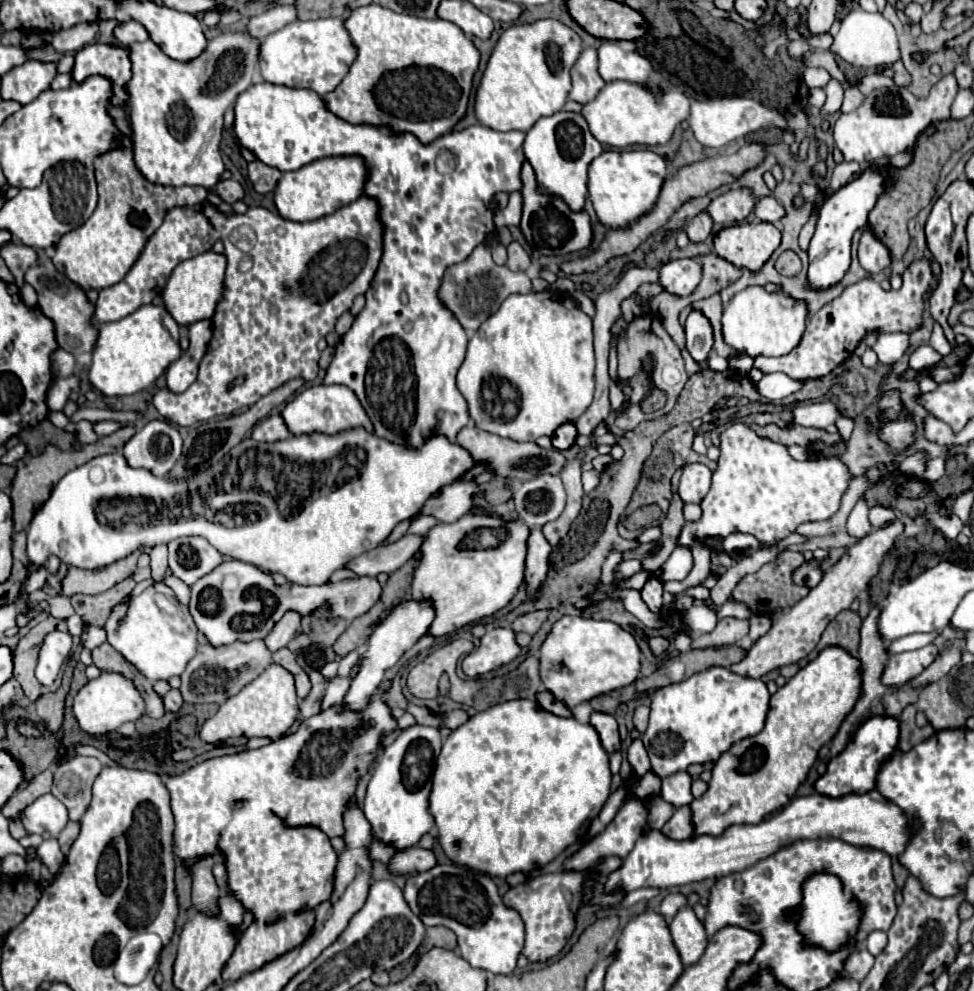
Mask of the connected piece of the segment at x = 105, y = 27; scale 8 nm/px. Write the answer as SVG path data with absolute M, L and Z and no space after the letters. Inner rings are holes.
M100 21L98 25L100 25L100 41L102 43L118 43L118 41L114 41L114 35L112 35L116 21Z

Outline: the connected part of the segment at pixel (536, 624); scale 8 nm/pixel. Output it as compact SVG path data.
M534 611L534 613L522 615L522 617L518 617L518 619L512 623L512 629L514 629L514 631L536 633L536 631L540 629L540 625L546 621L546 617L548 617L548 611Z

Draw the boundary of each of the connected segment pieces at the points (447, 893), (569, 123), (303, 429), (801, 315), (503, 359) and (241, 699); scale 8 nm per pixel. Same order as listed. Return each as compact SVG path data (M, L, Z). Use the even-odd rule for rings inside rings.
M454 863L436 865L408 877L404 897L426 927L444 925L456 933L460 955L472 967L500 975L508 975L516 969L516 959L524 945L524 925L514 909L502 905L498 889L488 875Z
M558 111L550 117L538 119L524 139L524 157L534 167L538 185L542 185L546 193L558 193L572 209L584 209L584 199L588 193L588 165L602 151L604 147L590 133L582 113L572 111Z
M314 385L308 387L306 391L298 393L282 411L282 417L290 429L292 435L302 435L302 433L326 433L326 435L336 435L340 431L364 427L366 431L374 431L372 423L362 409L358 397L344 385Z
M748 287L738 295L734 295L732 301L724 307L722 327L724 327L724 339L732 349L742 349L752 357L758 355L782 357L788 355L800 343L808 319L810 313L804 301L778 291L768 293L764 287Z
M530 291L530 293L526 293L526 295L520 295L520 293L514 293L514 295L510 295L502 305L500 305L500 309L492 315L492 317L488 317L482 325L480 325L480 329L472 335L472 339L470 339L470 343L468 343L468 351L466 351L466 359L464 359L464 363L462 363L462 367L458 369L458 391L464 395L464 399L466 399L466 403L468 403L468 411L470 411L470 417L474 419L474 423L476 423L476 427L480 427L482 431L488 431L488 433L494 433L494 435L500 435L500 437L506 437L506 439L514 439L514 441L534 441L534 439L538 439L538 437L542 437L542 435L552 435L562 423L572 423L572 421L576 421L588 407L590 407L590 403L592 403L592 393L594 393L594 347L592 347L592 319L584 313L584 311L580 311L580 307L574 303L574 299L566 293L560 293L560 291L542 291L542 293L536 293L536 291ZM506 383L508 385L512 385L512 387L516 387L516 407L518 407L518 411L516 411L516 415L514 417L506 417L506 407L504 405L500 405L500 403L490 403L490 401L502 401L504 397L500 395L500 389L502 387L506 387Z
M274 663L250 685L246 685L238 695L230 697L226 703L220 705L218 713L202 725L200 739L206 743L218 743L228 737L242 737L242 735L278 739L294 725L298 715L300 711L298 711L294 677L288 669Z

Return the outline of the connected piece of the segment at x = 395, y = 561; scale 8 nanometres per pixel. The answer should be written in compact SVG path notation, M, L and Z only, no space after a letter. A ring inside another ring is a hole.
M404 535L400 541L392 545L378 545L370 553L360 555L358 559L348 563L348 569L352 569L358 575L372 575L386 571L392 573L400 569L406 561L410 561L422 547L424 535Z

